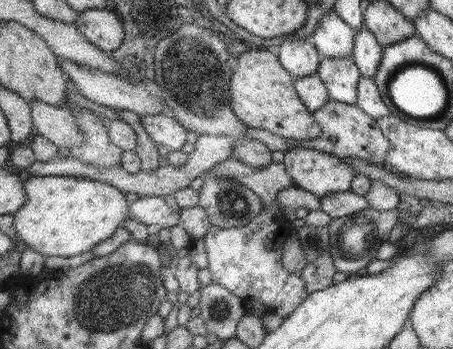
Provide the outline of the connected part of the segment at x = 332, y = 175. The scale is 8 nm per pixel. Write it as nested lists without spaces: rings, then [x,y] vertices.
[[[311,148],[284,151],[283,159],[294,185],[320,198],[349,191],[356,175],[355,169],[340,157]]]

